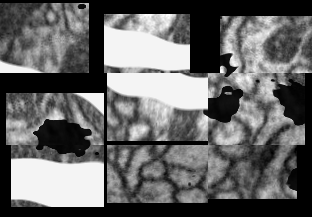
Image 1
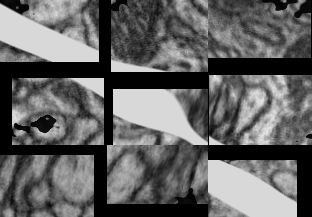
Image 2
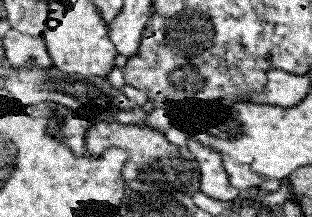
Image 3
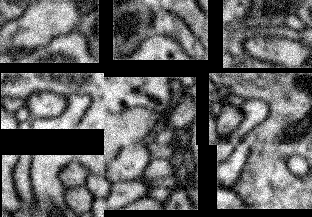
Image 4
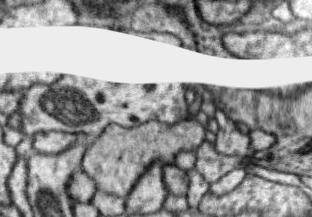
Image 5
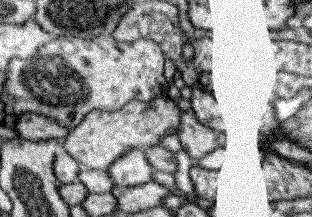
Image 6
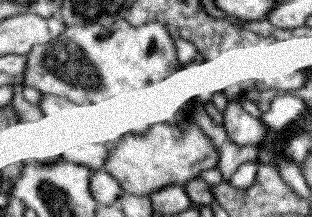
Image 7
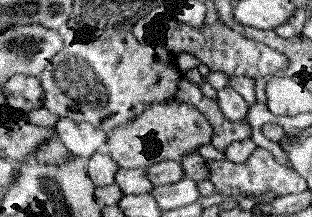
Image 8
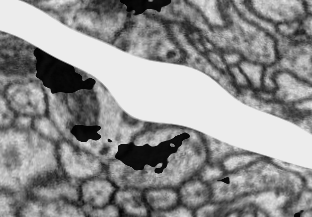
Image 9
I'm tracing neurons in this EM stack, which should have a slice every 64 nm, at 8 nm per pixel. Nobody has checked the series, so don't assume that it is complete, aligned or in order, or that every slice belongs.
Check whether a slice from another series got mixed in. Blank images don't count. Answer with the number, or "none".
3

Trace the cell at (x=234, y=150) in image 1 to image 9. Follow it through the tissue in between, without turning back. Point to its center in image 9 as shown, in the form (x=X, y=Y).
(x=196, y=195)

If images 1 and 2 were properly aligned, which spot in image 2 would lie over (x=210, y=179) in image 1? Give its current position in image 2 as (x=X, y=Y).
(x=112, y=196)

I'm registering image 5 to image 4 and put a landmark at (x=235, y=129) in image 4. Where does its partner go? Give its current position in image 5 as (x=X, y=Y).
(x=234, y=154)

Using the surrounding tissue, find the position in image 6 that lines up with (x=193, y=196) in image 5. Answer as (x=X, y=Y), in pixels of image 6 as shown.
(x=175, y=173)

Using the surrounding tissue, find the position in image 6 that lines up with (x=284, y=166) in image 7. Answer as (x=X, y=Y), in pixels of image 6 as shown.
(x=295, y=153)

